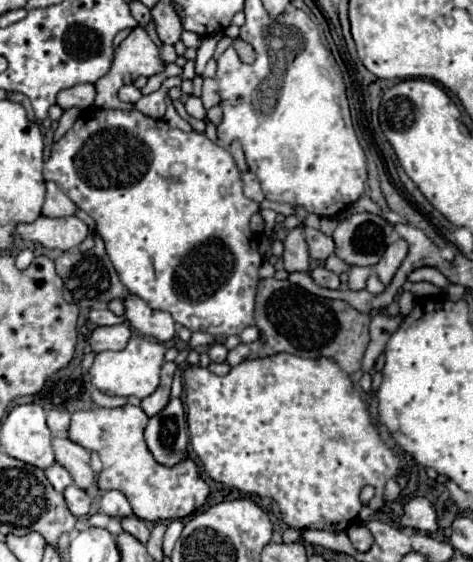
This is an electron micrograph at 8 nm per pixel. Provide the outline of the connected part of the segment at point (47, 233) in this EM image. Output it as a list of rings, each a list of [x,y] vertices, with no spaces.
[[[39,216],[31,224],[17,224],[17,234],[25,242],[39,242],[45,248],[69,250],[79,246],[89,236],[89,230],[85,222],[81,222],[77,216],[67,218]]]

